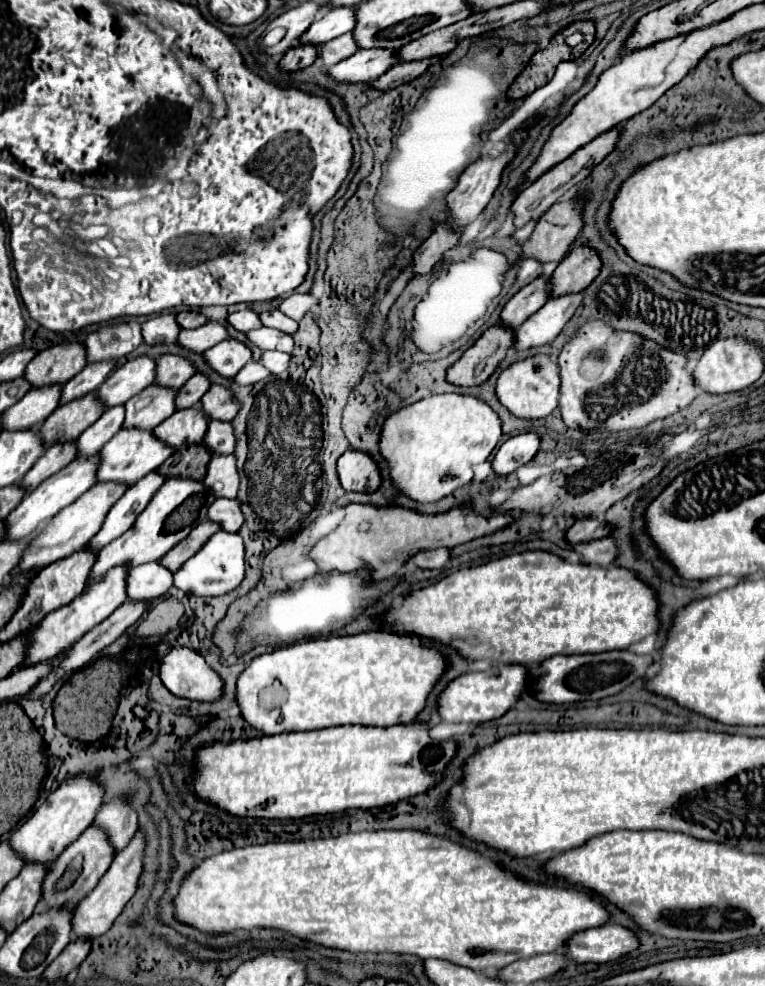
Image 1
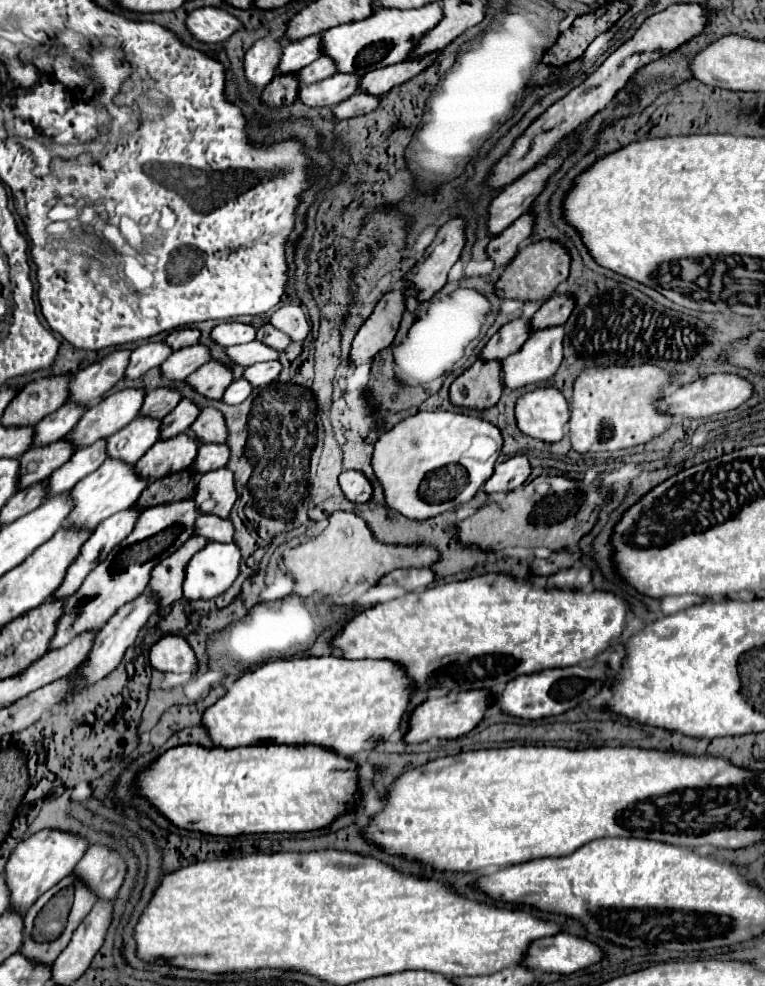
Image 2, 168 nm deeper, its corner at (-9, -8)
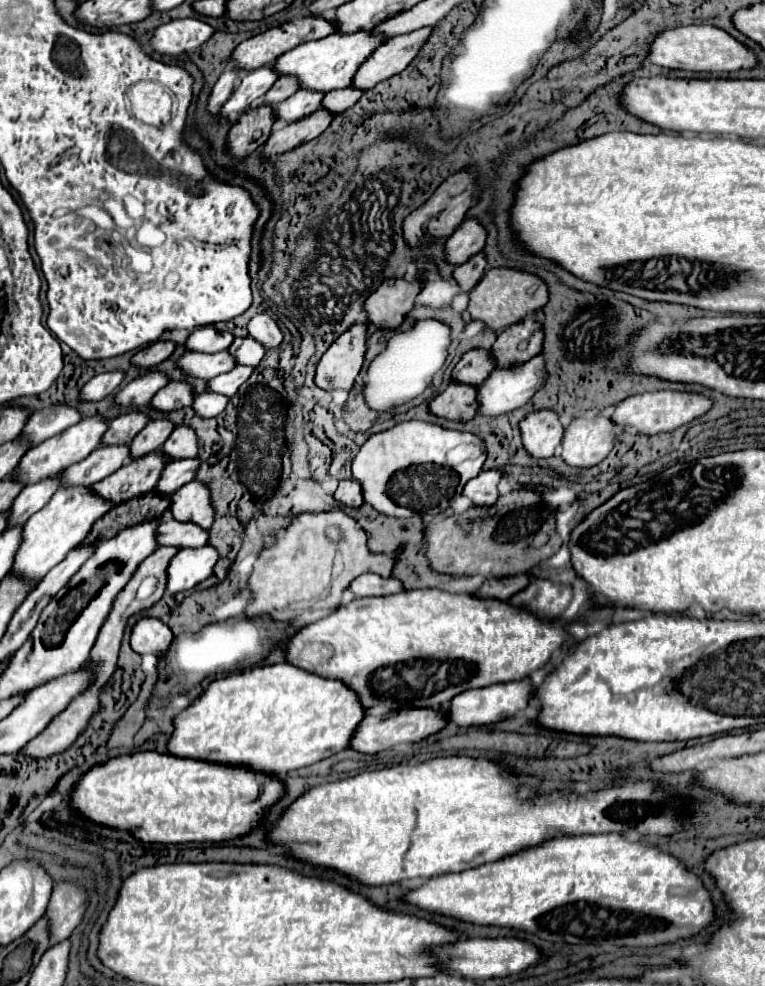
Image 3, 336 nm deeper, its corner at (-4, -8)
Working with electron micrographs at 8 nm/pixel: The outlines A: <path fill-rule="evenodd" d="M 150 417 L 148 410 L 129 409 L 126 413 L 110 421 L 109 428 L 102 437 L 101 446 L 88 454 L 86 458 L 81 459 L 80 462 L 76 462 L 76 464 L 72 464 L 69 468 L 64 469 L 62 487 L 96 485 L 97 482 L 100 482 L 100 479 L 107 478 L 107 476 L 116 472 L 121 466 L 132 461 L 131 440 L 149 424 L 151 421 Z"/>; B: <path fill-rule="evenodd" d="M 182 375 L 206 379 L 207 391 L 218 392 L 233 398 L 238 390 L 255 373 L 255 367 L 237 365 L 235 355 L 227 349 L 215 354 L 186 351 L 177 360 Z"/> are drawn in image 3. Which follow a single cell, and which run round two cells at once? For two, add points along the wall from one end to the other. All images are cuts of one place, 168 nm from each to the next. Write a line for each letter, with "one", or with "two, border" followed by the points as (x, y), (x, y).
A: two, border (130, 443), (115, 444), (101, 445)
B: two, border (236, 365), (227, 371), (219, 373), (209, 381)

